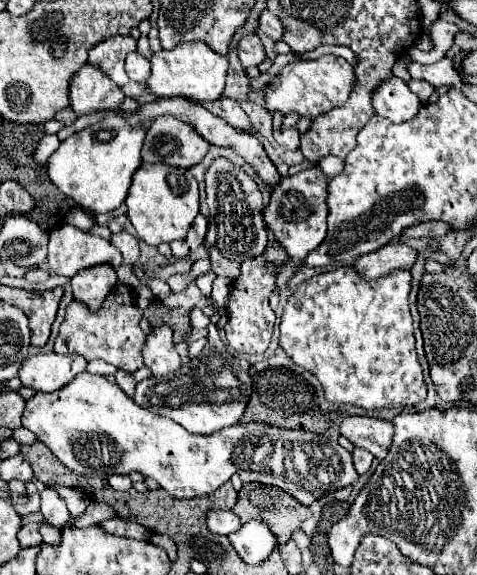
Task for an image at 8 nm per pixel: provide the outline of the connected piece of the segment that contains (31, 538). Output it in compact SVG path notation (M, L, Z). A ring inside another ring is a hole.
M41 522L25 524L25 526L19 530L19 542L21 542L21 546L23 546L23 548L29 548L29 546L33 546L33 544L41 544L39 524L41 524Z

